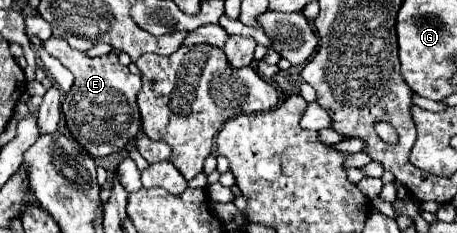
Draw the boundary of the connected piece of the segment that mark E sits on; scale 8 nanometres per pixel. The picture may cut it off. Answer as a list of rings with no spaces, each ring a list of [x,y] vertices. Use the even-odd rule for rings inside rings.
[[[49,37],[43,41],[43,49],[51,57],[57,57],[75,75],[75,83],[63,101],[63,113],[71,135],[87,149],[87,153],[97,159],[131,145],[141,127],[141,113],[137,109],[141,77],[133,75],[129,67],[123,67],[115,53],[89,57],[83,51],[71,49],[59,37]]]

